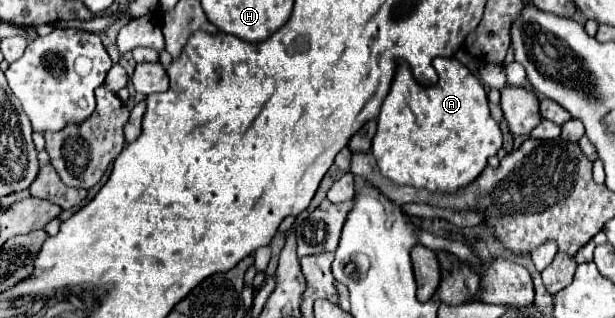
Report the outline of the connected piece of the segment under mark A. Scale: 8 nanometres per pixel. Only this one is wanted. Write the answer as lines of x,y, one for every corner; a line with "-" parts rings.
435,58
439,82
435,86
419,86
409,72
409,64
399,60
391,90
381,106
377,118
377,132
373,138
373,154
383,176
397,184
427,188
431,192
455,192
473,182
487,166
487,158
495,156
503,144
499,124
491,118
487,94
477,76
469,72
455,58

